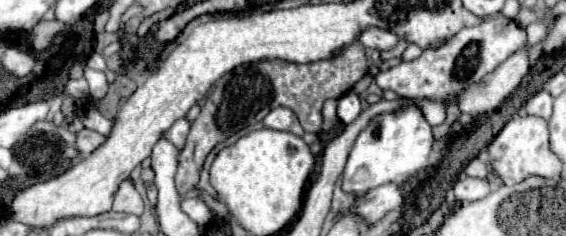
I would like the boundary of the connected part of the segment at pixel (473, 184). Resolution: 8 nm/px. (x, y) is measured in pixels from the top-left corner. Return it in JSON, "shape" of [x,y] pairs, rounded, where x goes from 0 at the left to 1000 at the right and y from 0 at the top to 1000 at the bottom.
{"shape":[[[822,737],[811,746],[807,780],[800,788],[800,856],[832,856],[832,847],[850,847],[867,814],[867,780],[860,763],[846,754],[829,754]]]}

